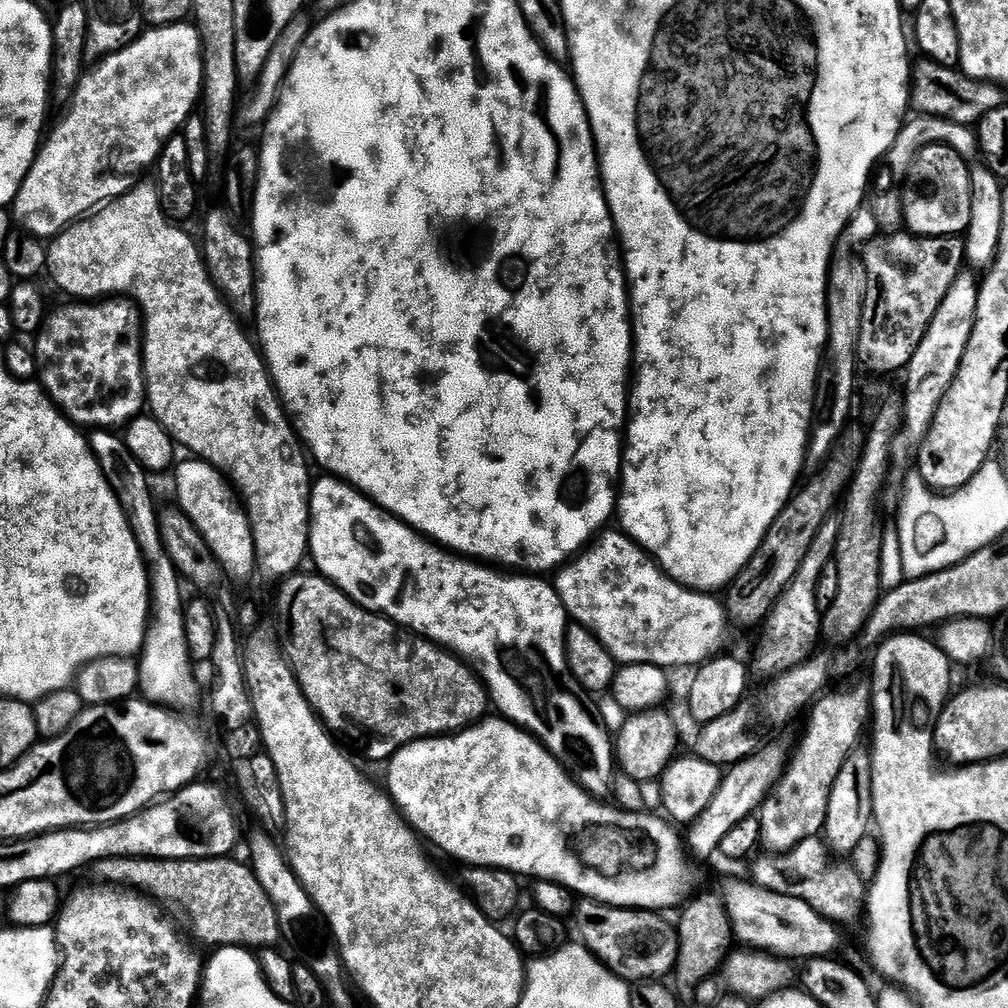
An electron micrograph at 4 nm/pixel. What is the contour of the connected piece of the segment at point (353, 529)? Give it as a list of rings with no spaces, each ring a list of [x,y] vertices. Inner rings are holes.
[[[324,478],[328,480],[317,479],[312,485],[312,514],[310,517],[310,527],[308,530],[308,542],[310,545],[311,559],[316,559],[319,575],[324,579],[332,581],[336,587],[342,589],[355,604],[360,604],[372,612],[379,612],[380,615],[388,617],[395,624],[408,631],[416,633],[417,636],[423,636],[432,641],[433,644],[440,645],[445,650],[451,650],[455,655],[463,658],[478,673],[481,680],[484,681],[484,687],[488,689],[488,695],[491,703],[500,707],[499,715],[507,718],[514,724],[519,724],[526,732],[532,733],[557,760],[561,756],[568,756],[564,748],[572,744],[572,740],[588,740],[588,745],[592,745],[592,740],[596,740],[596,748],[614,748],[613,741],[610,739],[610,733],[600,723],[596,709],[591,703],[583,704],[576,697],[576,692],[581,691],[581,686],[577,680],[572,677],[572,671],[568,668],[568,659],[564,649],[564,635],[568,632],[570,617],[564,604],[560,601],[560,595],[556,593],[555,587],[548,584],[547,579],[537,578],[532,574],[505,574],[500,570],[493,570],[480,562],[473,562],[468,558],[461,558],[443,547],[437,546],[431,539],[425,538],[416,529],[408,527],[402,520],[384,511],[379,504],[373,504],[364,493],[352,487],[351,484],[345,484],[339,478]]]

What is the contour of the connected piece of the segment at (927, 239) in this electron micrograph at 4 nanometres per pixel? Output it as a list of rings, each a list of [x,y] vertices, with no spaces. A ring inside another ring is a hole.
[[[901,230],[889,235],[887,240],[894,256],[898,256],[902,262],[908,260],[916,264],[916,272],[910,276],[912,280],[908,288],[924,294],[924,312],[918,306],[914,306],[912,312],[894,312],[894,332],[921,332],[924,336],[934,314],[938,314],[938,306],[942,306],[942,298],[946,298],[950,286],[954,286],[954,274],[962,274],[959,266],[952,266],[950,258],[950,242],[956,242],[956,236],[914,236]]]

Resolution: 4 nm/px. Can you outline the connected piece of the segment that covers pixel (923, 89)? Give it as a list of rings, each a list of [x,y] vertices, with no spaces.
[[[936,59],[922,60],[921,64],[917,63],[913,67],[910,85],[910,104],[917,113],[951,120],[956,124],[976,126],[986,114],[1005,107],[1005,91],[1001,87],[990,84],[987,80],[970,78],[963,70],[940,64]]]

